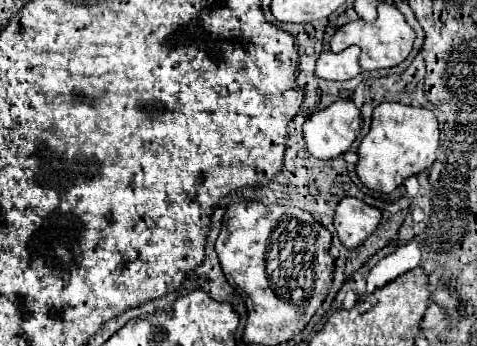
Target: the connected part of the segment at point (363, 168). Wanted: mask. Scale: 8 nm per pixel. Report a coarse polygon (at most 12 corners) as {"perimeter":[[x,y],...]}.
{"perimeter":[[379,104],[357,150],[363,186],[389,194],[437,156],[431,110]]}

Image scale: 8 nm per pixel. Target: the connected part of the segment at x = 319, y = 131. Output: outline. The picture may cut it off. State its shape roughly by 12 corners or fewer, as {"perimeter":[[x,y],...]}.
{"perimeter":[[337,100],[307,118],[305,146],[315,158],[351,148],[361,110]]}

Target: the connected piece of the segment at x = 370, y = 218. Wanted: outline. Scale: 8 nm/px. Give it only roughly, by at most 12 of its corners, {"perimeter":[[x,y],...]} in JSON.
{"perimeter":[[343,198],[335,230],[349,250],[377,228],[381,212],[357,198]]}

